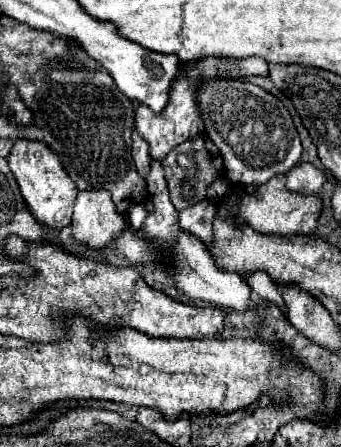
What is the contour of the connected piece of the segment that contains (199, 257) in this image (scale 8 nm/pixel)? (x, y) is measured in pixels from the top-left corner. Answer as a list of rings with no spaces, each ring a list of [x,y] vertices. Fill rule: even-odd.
[[[159,161],[151,163],[151,173],[147,175],[147,191],[149,191],[149,199],[153,203],[153,211],[147,213],[143,225],[137,229],[137,233],[155,247],[155,251],[159,255],[159,265],[165,269],[167,281],[189,299],[201,299],[201,301],[221,307],[221,309],[245,313],[251,303],[251,287],[237,273],[227,273],[225,269],[219,269],[219,265],[217,265],[215,257],[211,255],[211,251],[207,249],[207,245],[193,233],[179,227],[179,221],[177,221],[179,213],[175,211],[175,207],[169,201],[169,191],[167,191],[167,183],[165,183]]]

